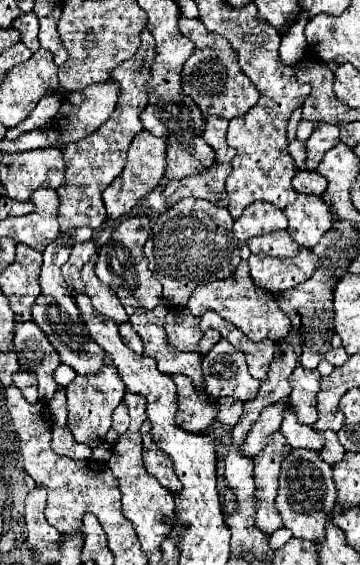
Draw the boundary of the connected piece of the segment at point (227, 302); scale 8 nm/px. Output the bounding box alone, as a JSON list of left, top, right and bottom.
[187,261,291,341]

